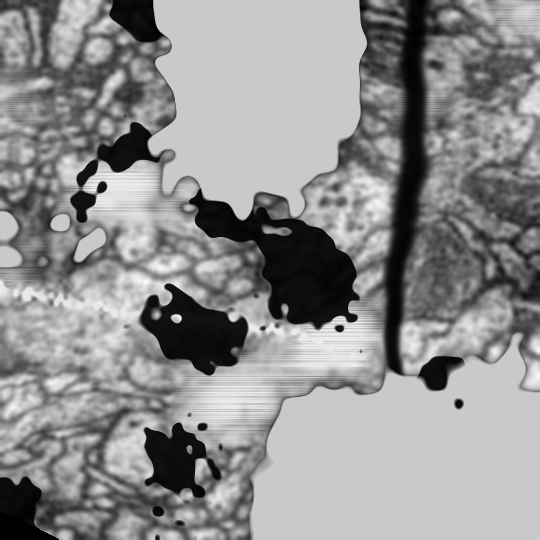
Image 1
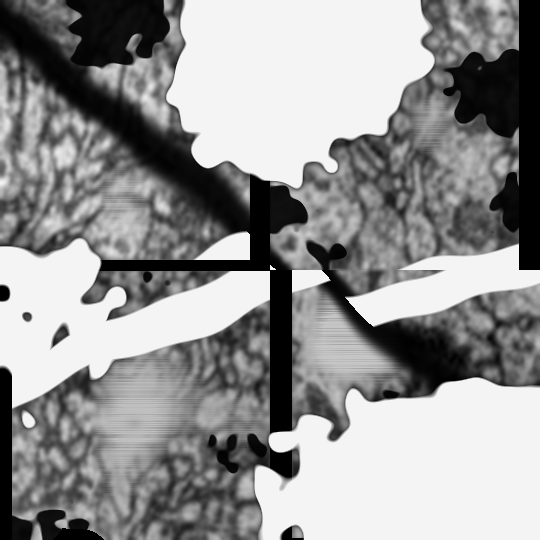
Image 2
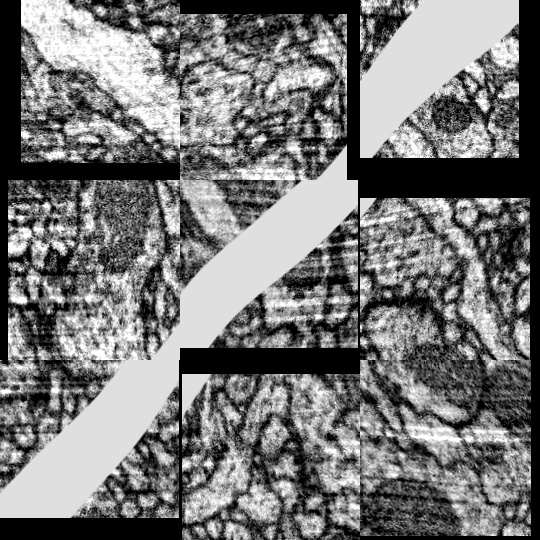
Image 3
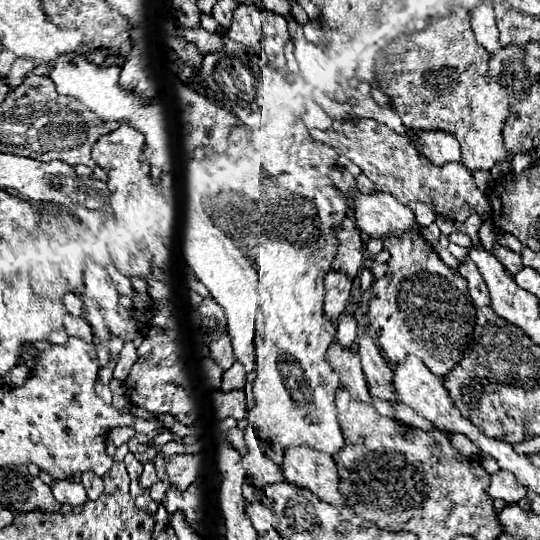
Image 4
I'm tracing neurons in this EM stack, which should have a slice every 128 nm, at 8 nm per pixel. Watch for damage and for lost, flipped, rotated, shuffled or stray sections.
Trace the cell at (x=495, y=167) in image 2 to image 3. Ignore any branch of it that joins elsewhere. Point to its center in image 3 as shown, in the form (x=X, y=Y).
(x=484, y=101)

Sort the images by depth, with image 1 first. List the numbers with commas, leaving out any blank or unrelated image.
1, 3, 4, 2

